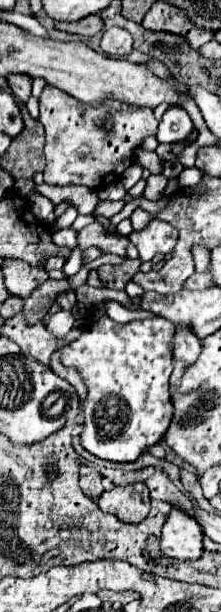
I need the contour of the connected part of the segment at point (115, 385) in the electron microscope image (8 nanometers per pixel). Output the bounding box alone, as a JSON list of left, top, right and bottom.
[58,315,176,463]

